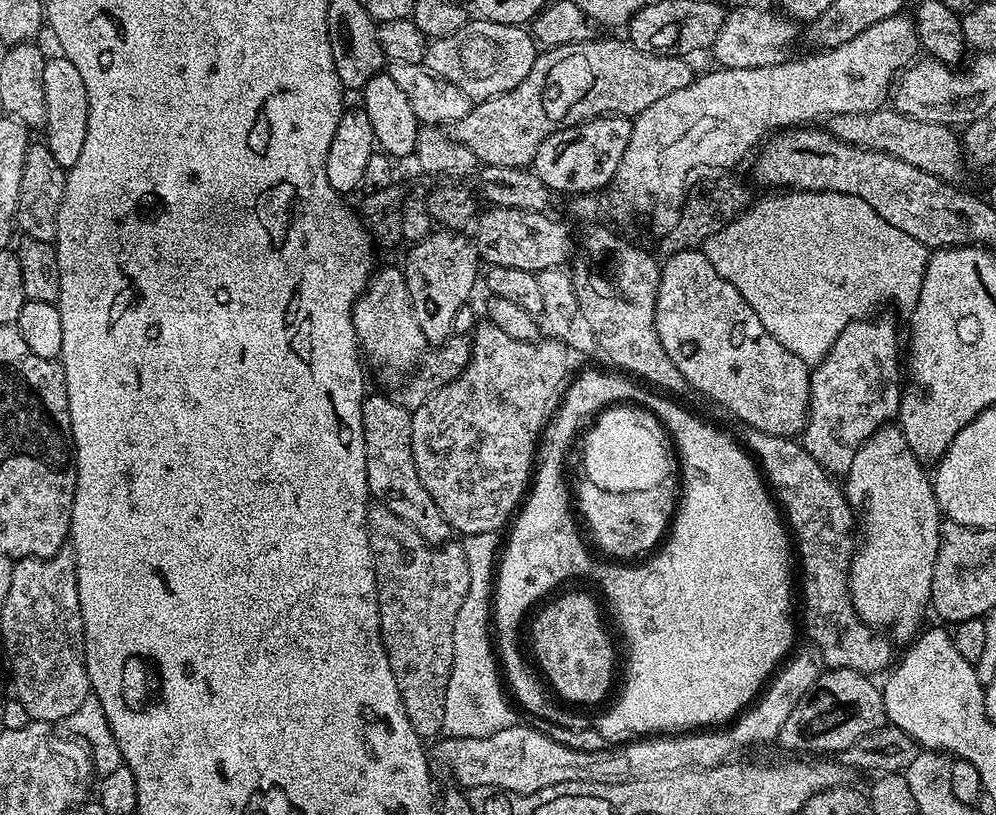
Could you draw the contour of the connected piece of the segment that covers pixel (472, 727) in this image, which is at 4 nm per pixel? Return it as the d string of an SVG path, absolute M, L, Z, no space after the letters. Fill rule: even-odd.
M483 532L464 536L462 543L466 566L470 570L470 590L466 590L462 610L458 610L458 618L454 618L454 662L450 682L446 686L444 732L458 738L486 738L517 723L512 713L513 705L504 701L505 689L498 671L494 636L490 631L494 620L494 573L498 568L502 536L500 532Z

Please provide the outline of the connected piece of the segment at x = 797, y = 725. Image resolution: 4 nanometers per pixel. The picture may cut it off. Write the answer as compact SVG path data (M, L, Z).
M833 668L821 671L814 686L790 710L778 737L778 744L789 748L792 754L839 754L845 752L858 738L885 727L884 694L871 675Z

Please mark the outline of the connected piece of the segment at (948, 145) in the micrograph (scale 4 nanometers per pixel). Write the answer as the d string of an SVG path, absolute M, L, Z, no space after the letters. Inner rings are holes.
M892 106L875 108L872 112L827 117L826 128L834 138L852 144L855 148L885 152L902 162L910 162L910 166L918 170L926 170L926 174L934 174L940 180L959 181L959 176L966 169L961 137L957 133L955 136L952 133L955 131L949 125L915 120L897 112Z

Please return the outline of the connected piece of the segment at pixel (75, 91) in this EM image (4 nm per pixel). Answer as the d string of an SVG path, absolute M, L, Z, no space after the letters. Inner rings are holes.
M63 54L49 55L42 70L42 86L46 89L46 122L43 131L48 131L46 143L54 162L64 169L70 169L82 155L82 145L86 143L86 122L90 106L86 98L86 85L82 83L82 74Z

